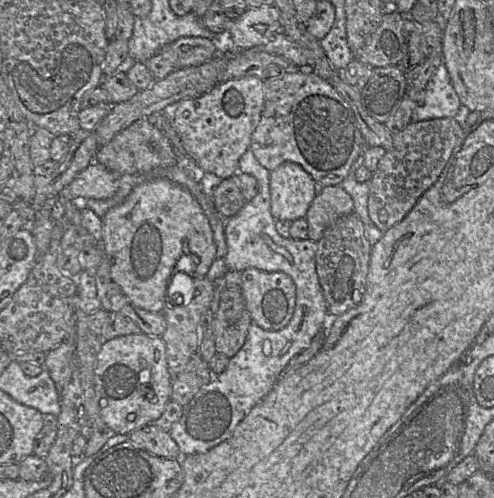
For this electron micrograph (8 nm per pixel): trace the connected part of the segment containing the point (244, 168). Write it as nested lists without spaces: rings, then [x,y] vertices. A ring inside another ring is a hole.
[[[250,148],[240,157],[238,170],[238,172],[254,176],[259,184],[259,191],[253,199],[245,202],[239,212],[226,219],[224,235],[227,252],[223,259],[227,270],[242,272],[247,268],[256,268],[265,272],[283,272],[289,275],[296,287],[295,307],[289,323],[277,331],[264,330],[251,320],[243,346],[233,357],[229,358],[226,369],[214,376],[210,383],[203,386],[183,407],[181,418],[172,425],[168,432],[179,446],[182,456],[204,453],[229,438],[239,422],[271,391],[288,362],[295,355],[308,348],[315,335],[320,331],[327,330],[328,325],[327,303],[316,272],[317,243],[309,239],[284,238],[278,233],[275,228],[275,219],[270,211],[270,172],[257,161]]]

